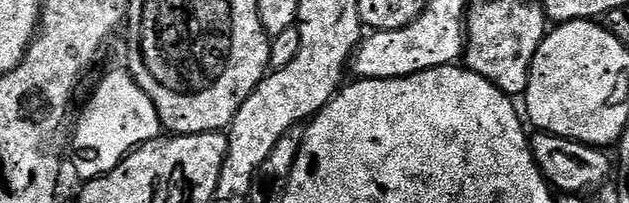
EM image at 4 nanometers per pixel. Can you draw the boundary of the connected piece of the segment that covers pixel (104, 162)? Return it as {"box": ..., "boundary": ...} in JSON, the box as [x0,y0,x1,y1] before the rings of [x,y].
{"box":[74,70,162,182],"boundary":[[[122,70],[114,80],[99,82],[98,96],[91,98],[90,109],[74,132],[74,172],[82,182],[105,176],[135,148],[157,140],[162,131],[156,106],[152,106],[148,94],[140,90],[129,71]]]}

